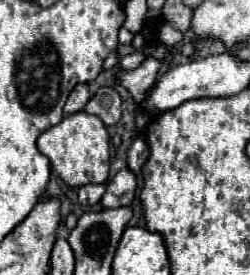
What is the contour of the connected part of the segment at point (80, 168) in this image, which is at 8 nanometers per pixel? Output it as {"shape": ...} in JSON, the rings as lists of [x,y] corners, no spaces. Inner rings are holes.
{"shape":[[[78,111],[76,115],[64,117],[58,125],[46,129],[38,137],[38,149],[52,163],[52,169],[60,175],[60,179],[70,187],[82,187],[88,183],[106,183],[110,171],[110,137],[106,125],[96,119],[96,115],[88,115],[86,111]]]}

